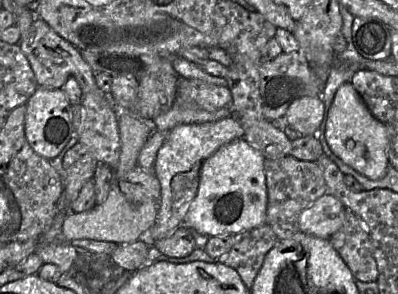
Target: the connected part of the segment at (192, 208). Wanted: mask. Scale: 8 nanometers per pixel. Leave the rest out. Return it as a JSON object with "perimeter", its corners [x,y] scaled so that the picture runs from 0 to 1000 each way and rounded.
{"perimeter":[[[613,469],[555,497],[510,548],[497,639],[460,745],[460,765],[525,806],[598,796],[668,762],[671,636],[663,534]]]}

